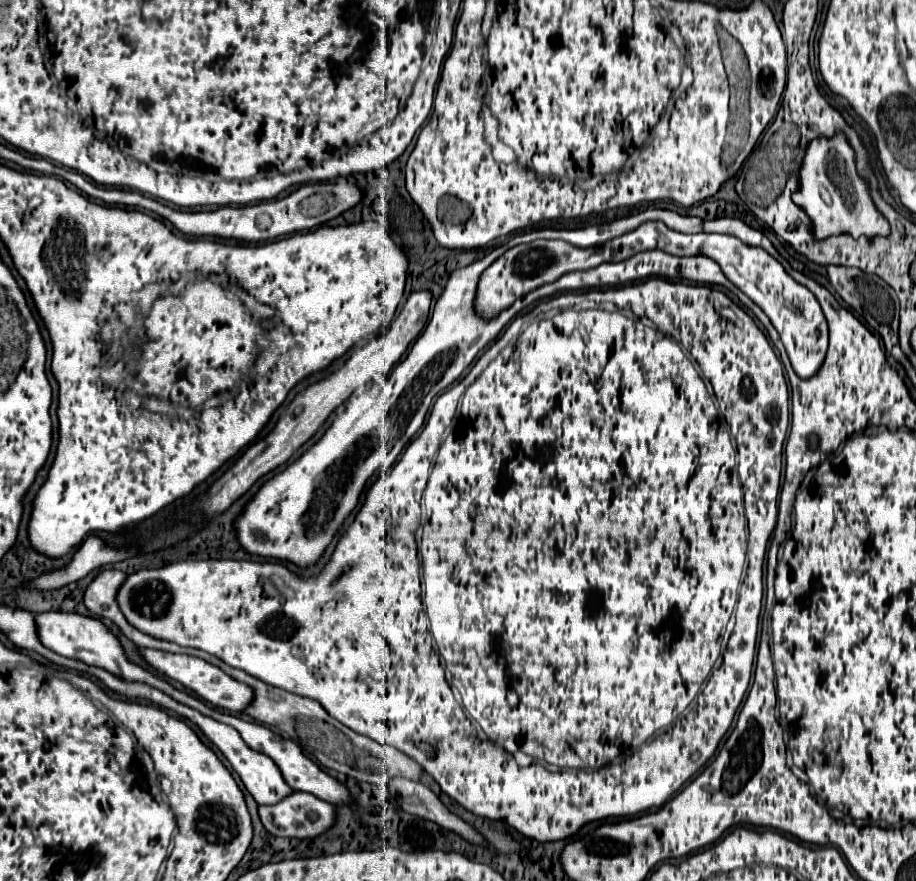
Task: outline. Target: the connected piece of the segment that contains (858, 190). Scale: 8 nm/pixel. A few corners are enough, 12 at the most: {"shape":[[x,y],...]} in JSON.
{"shape":[[844,134],[812,140],[794,202],[816,238],[888,236]]}

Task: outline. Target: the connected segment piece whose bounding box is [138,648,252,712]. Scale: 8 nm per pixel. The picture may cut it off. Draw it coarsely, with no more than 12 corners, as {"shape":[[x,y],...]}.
{"shape":[[138,654],[204,702],[242,712],[250,686],[186,654]]}

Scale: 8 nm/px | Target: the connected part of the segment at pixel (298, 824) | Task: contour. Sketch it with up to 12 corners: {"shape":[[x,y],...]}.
{"shape":[[308,792],[258,806],[270,834],[312,838],[334,806]]}

